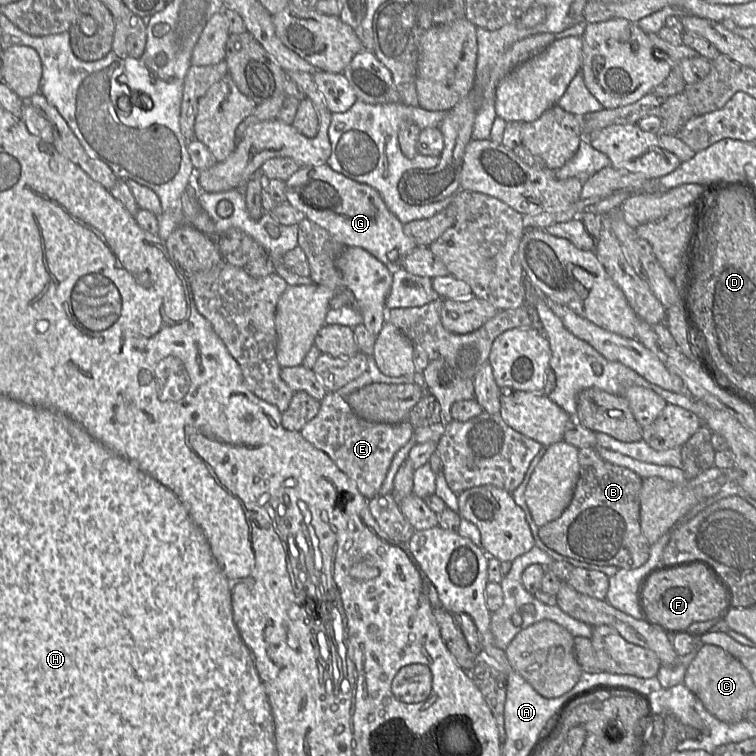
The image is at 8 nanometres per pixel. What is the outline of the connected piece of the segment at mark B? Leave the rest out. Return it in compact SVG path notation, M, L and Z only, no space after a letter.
M594 447L579 449L579 478L572 500L555 520L539 527L540 540L557 553L598 566L615 566L619 569L636 569L650 556L650 544L640 526L640 490L642 478L632 470L603 460Z

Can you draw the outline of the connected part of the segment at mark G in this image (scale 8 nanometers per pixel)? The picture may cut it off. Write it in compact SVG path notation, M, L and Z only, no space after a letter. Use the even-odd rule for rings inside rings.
M327 164L305 166L285 181L287 202L312 222L327 230L346 247L360 247L393 273L416 247L403 232L403 224L386 207L381 195L371 186L335 172Z

